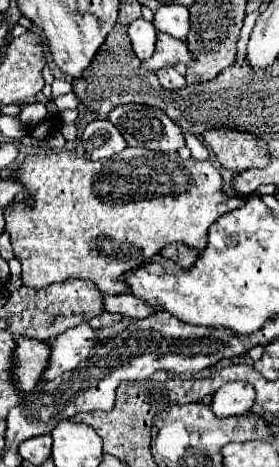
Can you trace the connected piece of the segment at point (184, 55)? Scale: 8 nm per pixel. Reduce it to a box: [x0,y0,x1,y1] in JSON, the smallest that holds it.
[143,33,193,71]

